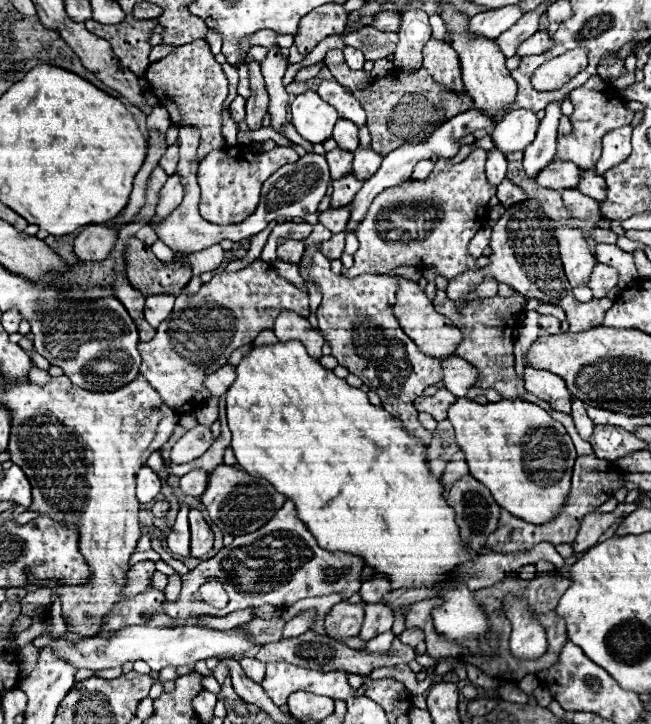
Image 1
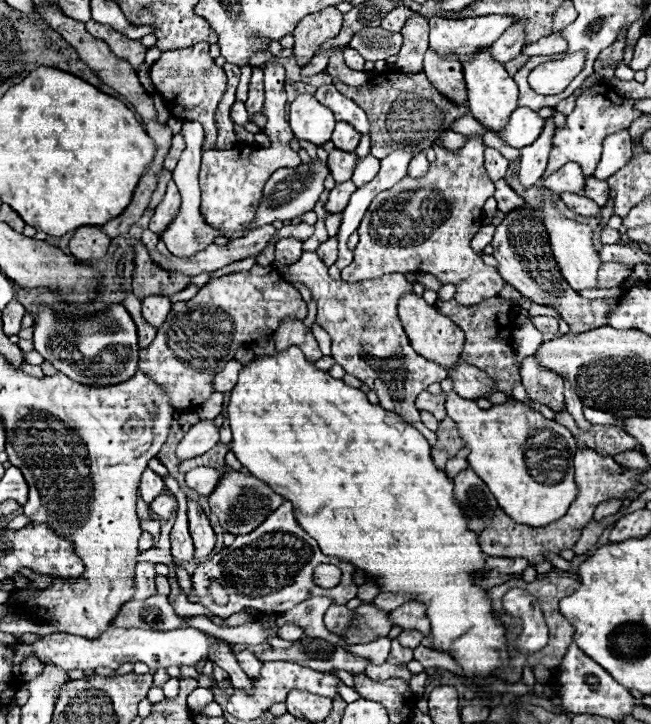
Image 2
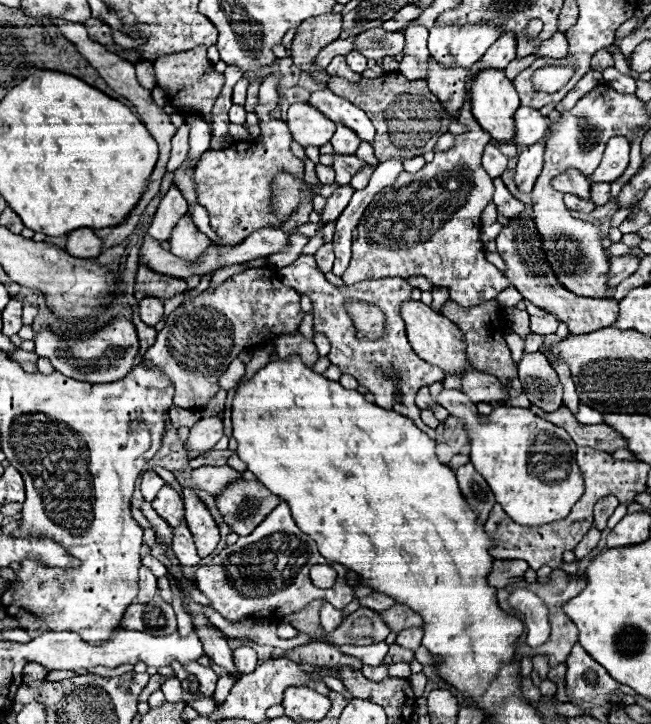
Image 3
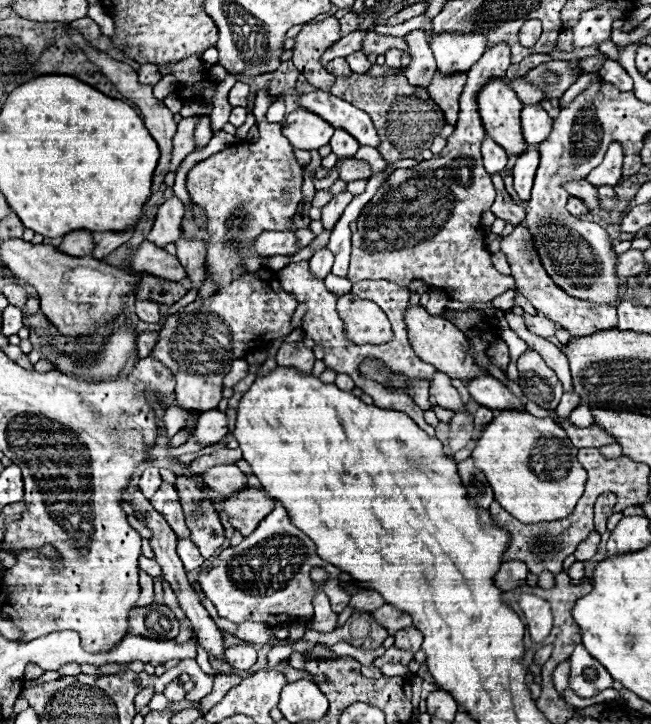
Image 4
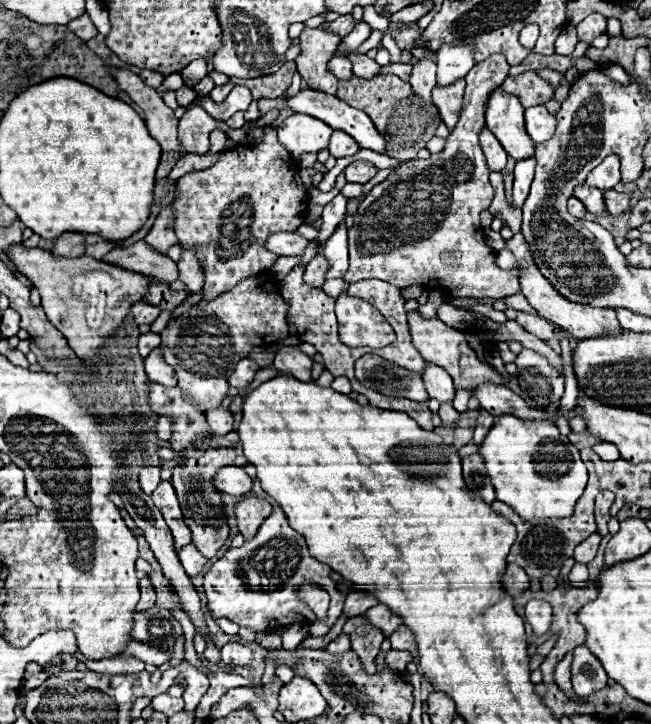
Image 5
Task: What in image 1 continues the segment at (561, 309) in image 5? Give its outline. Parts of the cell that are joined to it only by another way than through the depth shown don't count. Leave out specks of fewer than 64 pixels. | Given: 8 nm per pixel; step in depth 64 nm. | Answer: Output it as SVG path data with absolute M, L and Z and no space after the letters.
M528 198L524 202L512 204L502 214L502 218L492 226L492 254L488 256L490 264L478 270L466 270L458 278L452 278L446 286L448 298L460 300L468 296L474 290L474 286L478 286L484 278L494 278L528 298L562 306L566 310L566 320L570 322L570 332L582 332L600 326L606 310L610 310L614 302L610 298L602 298L582 304L572 296L572 288L562 270L558 240L554 238L554 228L550 226L550 222L552 220L540 208L536 198Z

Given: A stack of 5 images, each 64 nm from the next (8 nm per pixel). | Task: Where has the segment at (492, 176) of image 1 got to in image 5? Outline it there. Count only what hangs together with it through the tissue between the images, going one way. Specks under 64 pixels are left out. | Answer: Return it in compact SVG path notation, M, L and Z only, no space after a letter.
M482 130L480 134L480 144L482 144L482 150L484 150L484 156L486 156L486 162L488 162L488 168L490 172L500 172L506 168L506 150L502 150L500 142L496 140L496 136L490 132L490 130Z

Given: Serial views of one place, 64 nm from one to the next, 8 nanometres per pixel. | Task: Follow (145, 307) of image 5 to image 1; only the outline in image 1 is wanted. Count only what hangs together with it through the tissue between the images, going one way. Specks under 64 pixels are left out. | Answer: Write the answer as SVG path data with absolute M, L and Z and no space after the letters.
M154 294L154 296L146 298L144 316L150 322L150 326L156 328L162 320L168 318L172 308L174 308L174 296L170 296L170 294Z

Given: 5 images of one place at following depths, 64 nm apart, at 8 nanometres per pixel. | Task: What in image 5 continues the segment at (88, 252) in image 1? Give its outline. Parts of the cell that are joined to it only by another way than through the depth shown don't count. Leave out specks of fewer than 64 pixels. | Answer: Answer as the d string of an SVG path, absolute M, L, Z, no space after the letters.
M66 232L62 234L54 248L52 248L52 254L58 254L58 256L66 256L66 258L78 258L78 256L84 256L84 238L86 234L78 234L78 232Z

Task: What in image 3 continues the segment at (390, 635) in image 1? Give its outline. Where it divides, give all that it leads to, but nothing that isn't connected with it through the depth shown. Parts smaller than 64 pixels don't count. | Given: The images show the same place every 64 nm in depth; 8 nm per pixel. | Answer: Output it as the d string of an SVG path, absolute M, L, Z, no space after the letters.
M376 642L376 644L370 644L370 646L352 646L352 644L344 644L344 646L338 646L344 654L350 654L358 660L362 660L364 664L368 666L380 666L382 660L386 658L388 654L388 644L386 642Z

